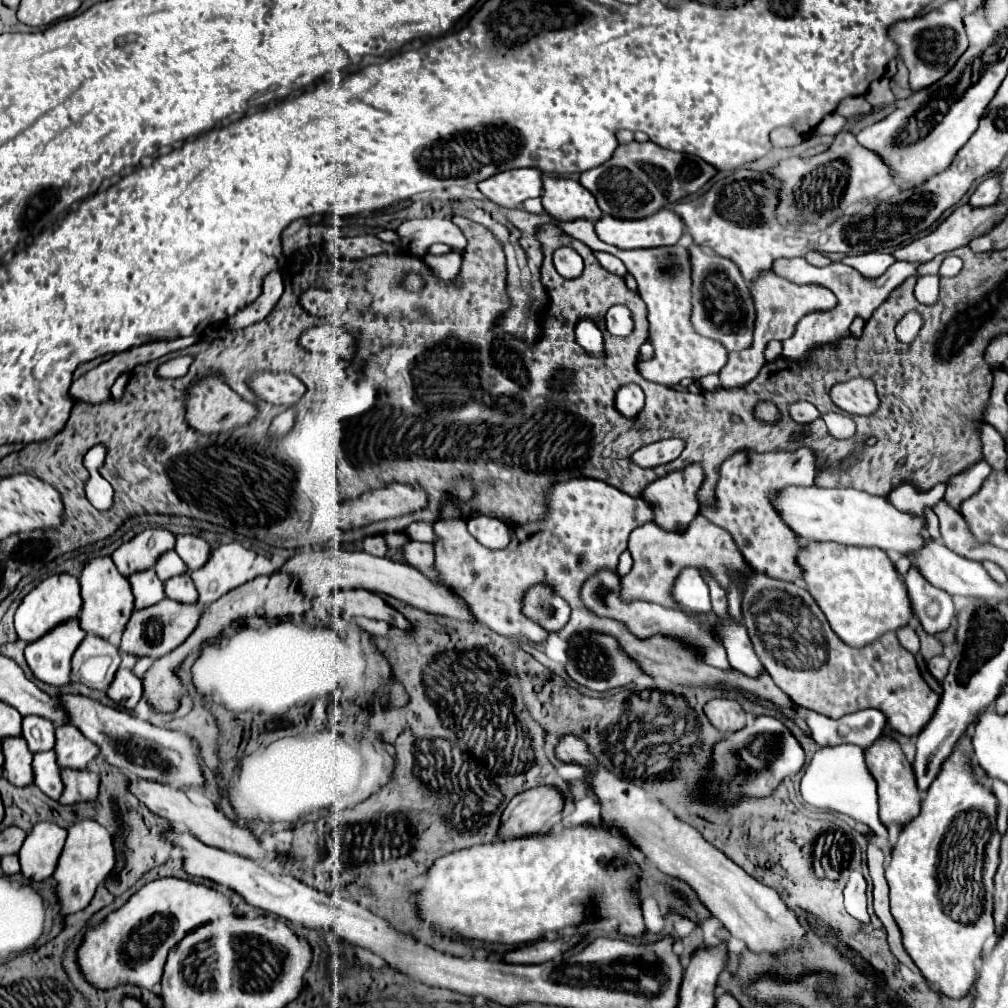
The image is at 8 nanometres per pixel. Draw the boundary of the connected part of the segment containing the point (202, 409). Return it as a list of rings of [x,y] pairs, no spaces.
[[[208,376],[206,380],[194,384],[190,388],[190,398],[188,398],[188,424],[192,428],[196,428],[198,432],[210,434],[210,432],[226,432],[230,428],[248,424],[250,418],[256,416],[256,406],[248,404],[246,400],[242,400],[232,388],[228,388],[222,378],[218,376]]]

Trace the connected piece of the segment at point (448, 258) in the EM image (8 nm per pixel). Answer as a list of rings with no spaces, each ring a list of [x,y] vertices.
[[[450,252],[450,254],[442,254],[442,256],[432,256],[432,254],[426,254],[424,256],[424,262],[430,264],[432,272],[444,280],[446,284],[454,284],[456,282],[456,276],[460,274],[460,264],[462,264],[462,256],[456,254],[456,252]]]

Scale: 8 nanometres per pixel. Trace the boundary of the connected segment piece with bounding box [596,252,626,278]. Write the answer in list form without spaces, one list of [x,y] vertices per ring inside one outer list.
[[[598,252],[596,258],[600,260],[600,264],[602,264],[608,272],[614,272],[614,274],[620,276],[620,278],[626,276],[626,268],[624,268],[624,264],[622,264],[616,256],[612,256],[612,254],[604,254],[604,252]]]

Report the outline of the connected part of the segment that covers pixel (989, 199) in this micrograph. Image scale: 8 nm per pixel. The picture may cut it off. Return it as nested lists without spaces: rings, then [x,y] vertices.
[[[990,176],[976,188],[976,192],[970,198],[970,204],[972,206],[990,206],[990,204],[998,202],[1000,194],[1002,194],[1000,178],[998,176]]]

